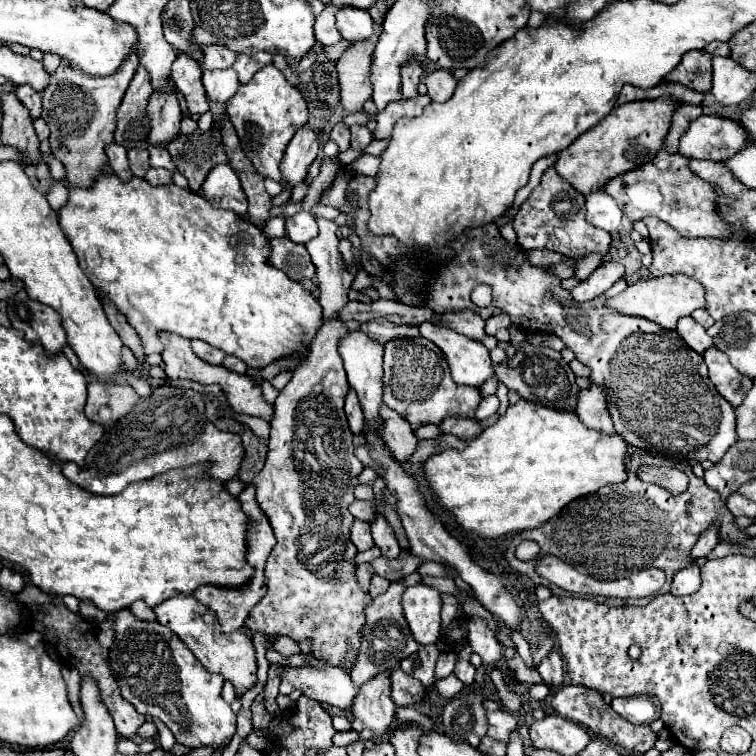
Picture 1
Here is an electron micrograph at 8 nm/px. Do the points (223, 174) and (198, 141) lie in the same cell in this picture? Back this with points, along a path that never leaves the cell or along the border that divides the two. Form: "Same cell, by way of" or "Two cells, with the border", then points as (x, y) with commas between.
Two cells, with the border (198, 193), (203, 182), (207, 179), (207, 174), (215, 166), (228, 163)

